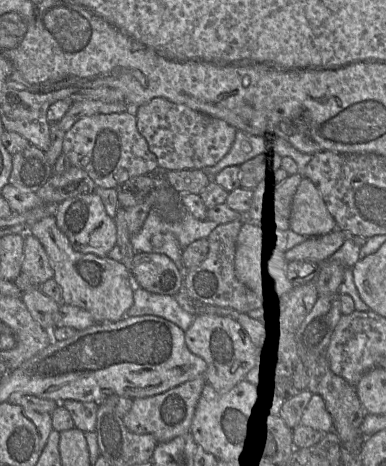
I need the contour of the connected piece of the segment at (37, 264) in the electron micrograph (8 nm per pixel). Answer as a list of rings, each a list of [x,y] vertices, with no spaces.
[[[31,234],[24,236],[21,272],[28,276],[32,287],[39,287],[54,277],[54,271],[43,245]]]

